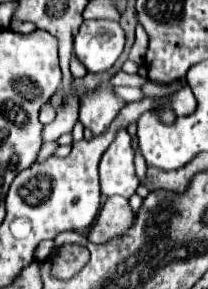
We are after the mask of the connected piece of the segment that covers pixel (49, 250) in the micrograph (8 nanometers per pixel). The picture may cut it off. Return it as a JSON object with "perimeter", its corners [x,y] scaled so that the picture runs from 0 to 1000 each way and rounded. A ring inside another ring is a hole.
{"perimeter":[[[207,830],[207,837],[188,844],[188,858],[168,865],[168,907],[226,900],[226,893],[255,879],[255,865],[264,865],[264,844],[255,844],[255,830]]]}

